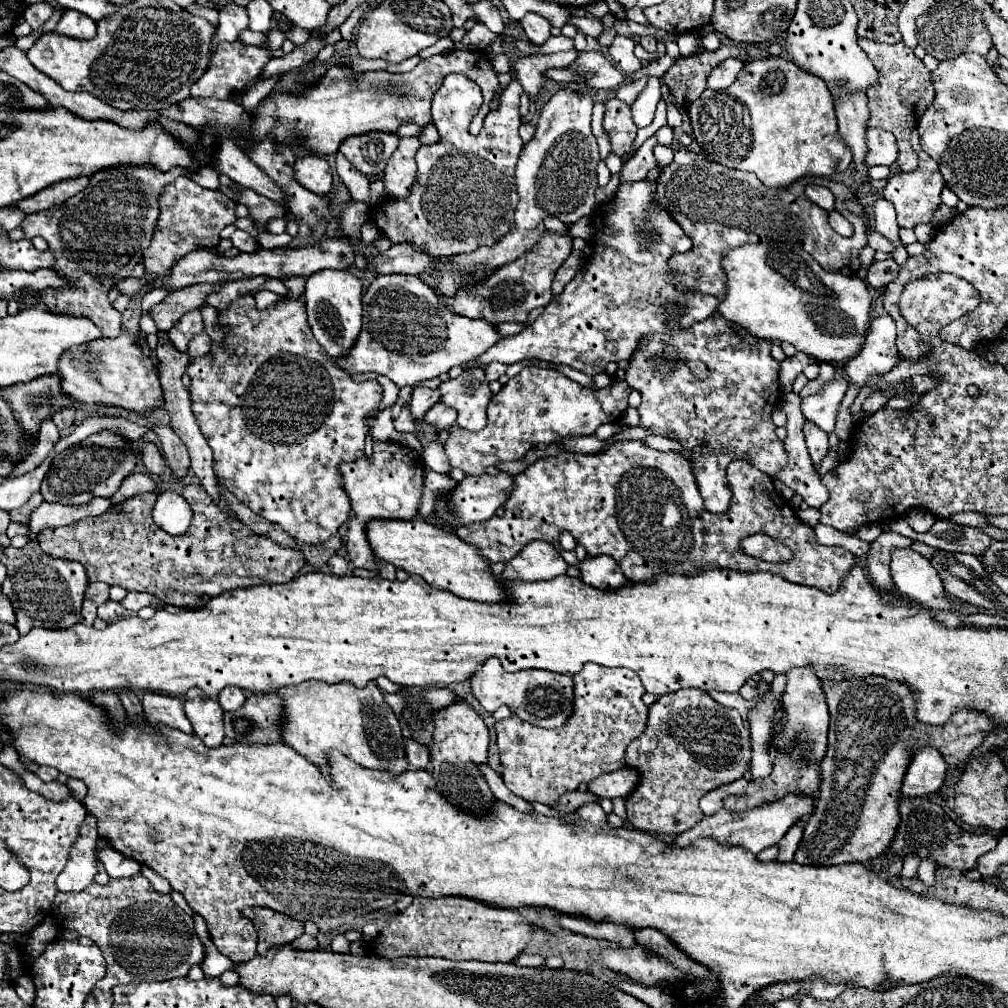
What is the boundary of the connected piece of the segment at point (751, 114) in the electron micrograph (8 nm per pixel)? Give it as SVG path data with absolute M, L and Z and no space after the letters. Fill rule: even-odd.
M766 57L746 63L726 91L706 89L688 107L688 115L694 129L692 135L708 159L726 167L750 171L770 189L786 189L806 175L830 177L848 169L852 163L852 153L838 135L834 99L826 83L784 57Z

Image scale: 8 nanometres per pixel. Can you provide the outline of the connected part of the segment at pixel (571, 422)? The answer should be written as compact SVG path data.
M524 367L492 397L488 405L488 425L478 433L466 433L452 427L444 451L452 467L462 469L466 475L482 475L490 465L522 461L530 449L542 443L548 445L570 437L594 435L600 425L620 419L628 407L628 393L630 387L622 381L616 381L614 397L610 389L598 391L582 387L556 369Z

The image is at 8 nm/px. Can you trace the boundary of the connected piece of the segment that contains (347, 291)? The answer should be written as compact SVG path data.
M318 271L306 279L308 325L330 357L344 355L356 341L362 325L362 281L350 271Z

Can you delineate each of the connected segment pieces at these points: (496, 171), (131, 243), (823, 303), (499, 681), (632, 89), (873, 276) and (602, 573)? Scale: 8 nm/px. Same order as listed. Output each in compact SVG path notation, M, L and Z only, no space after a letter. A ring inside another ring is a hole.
M450 73L434 95L432 121L440 133L440 141L418 149L418 175L410 197L404 201L386 201L382 205L386 217L372 217L390 243L410 241L432 255L450 257L476 251L482 245L492 247L514 227L514 209L518 205L514 171L524 147L524 141L518 137L522 123L518 109L524 91L518 79L512 79L502 93L500 107L486 115L478 135L470 135L466 123L462 123L460 97L452 99L452 93L462 93L466 81L466 75Z
M122 165L90 175L86 191L70 197L64 205L26 215L26 219L22 221L24 235L28 239L36 235L44 237L56 255L54 269L72 283L70 287L58 291L48 289L38 293L52 313L88 317L96 327L100 327L104 337L118 337L122 333L122 313L112 307L106 295L116 281L132 275L134 265L138 263L154 235L156 219L160 215L158 195L180 175L190 177L192 181L208 189L220 187L218 173L212 167L200 167L198 171L172 167L164 173L156 167Z
M788 243L742 245L722 259L722 267L728 275L728 285L726 299L718 305L718 313L722 313L728 321L750 331L750 335L770 341L788 341L796 347L796 351L812 355L820 363L842 363L860 353L870 325L872 309L870 291L860 277L824 271L812 259L812 255L802 251L802 247Z
M490 657L480 667L480 671L476 671L470 677L470 685L472 685L474 697L480 701L480 705L486 711L494 713L500 705L508 705L512 709L512 713L524 715L524 709L526 709L526 717L520 717L520 719L524 719L532 725L544 727L544 729L564 725L564 721L572 713L574 693L572 693L572 677L570 675L558 675L554 671L516 671L516 673L508 673L508 671L502 669L498 659Z
M642 77L642 79L638 79L638 81L632 81L632 83L624 83L624 85L620 85L620 87L616 89L616 97L618 97L620 101L624 101L626 105L632 105L634 99L638 97L638 93L644 89L644 85L646 85L646 77Z
M886 259L886 261L874 261L872 267L868 269L868 277L866 277L866 283L872 287L872 289L882 289L886 287L892 279L896 279L898 275L898 265L894 259Z
M600 555L600 557L588 557L580 563L580 579L584 583L590 583L592 587L602 587L602 589L614 589L622 587L626 583L626 577L622 575L618 563L614 559Z

